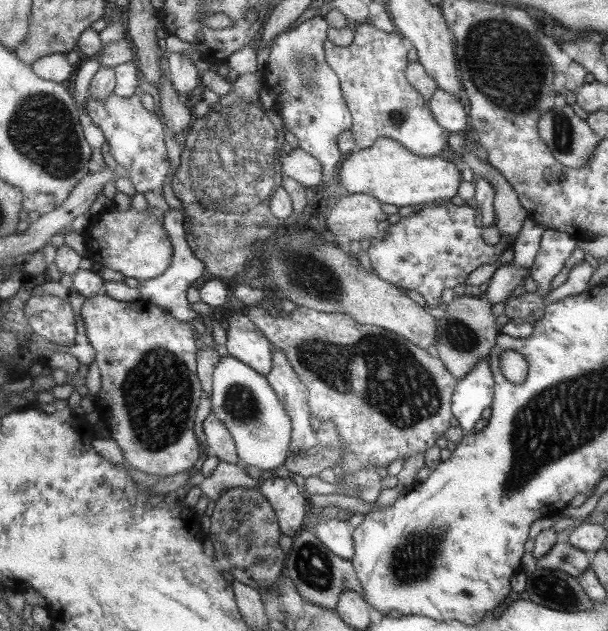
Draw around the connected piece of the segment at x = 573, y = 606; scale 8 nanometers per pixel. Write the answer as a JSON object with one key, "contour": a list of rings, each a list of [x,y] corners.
{"contour":[[[535,566],[533,571],[526,573],[524,591],[531,602],[561,612],[589,610],[592,605],[577,578],[553,569]]]}

